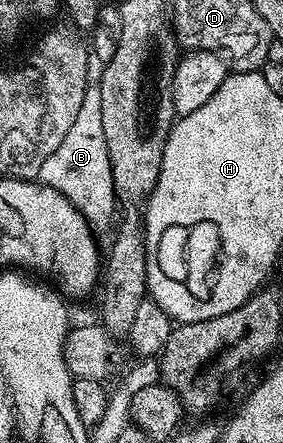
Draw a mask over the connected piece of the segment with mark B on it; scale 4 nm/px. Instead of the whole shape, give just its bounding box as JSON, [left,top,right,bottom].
[37,85,116,232]

